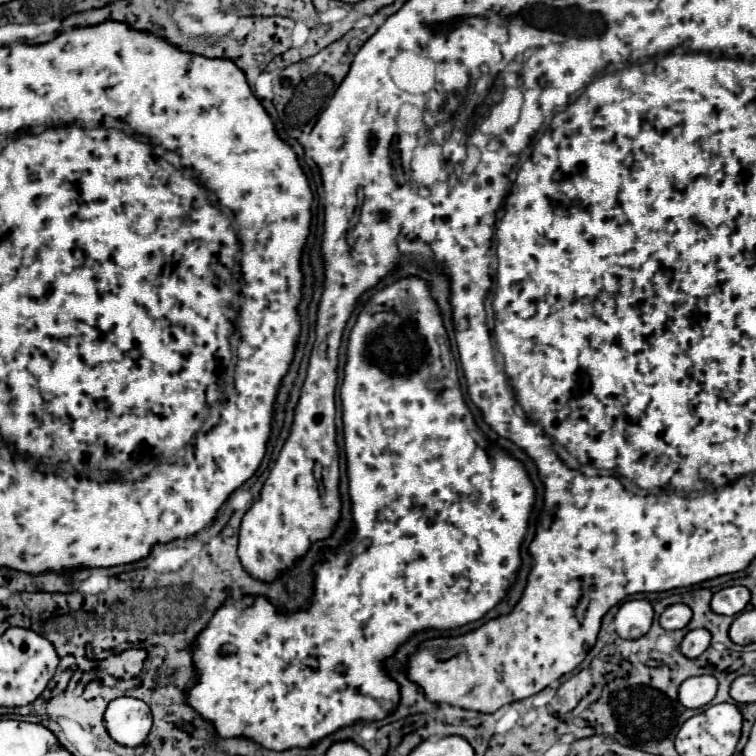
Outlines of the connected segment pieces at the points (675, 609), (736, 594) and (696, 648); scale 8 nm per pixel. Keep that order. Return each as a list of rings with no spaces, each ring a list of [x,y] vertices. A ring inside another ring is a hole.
[[[672,604],[660,614],[660,626],[664,630],[678,630],[684,628],[690,622],[690,618],[692,618],[692,610],[688,610],[688,606]]]
[[[728,586],[712,596],[712,610],[724,616],[740,614],[750,602],[750,590],[746,586]]]
[[[690,630],[680,644],[680,652],[688,658],[698,658],[708,646],[710,646],[708,630]]]

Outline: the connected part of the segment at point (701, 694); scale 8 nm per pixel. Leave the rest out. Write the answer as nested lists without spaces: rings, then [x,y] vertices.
[[[714,676],[688,678],[680,686],[680,702],[686,708],[702,708],[712,702],[712,698],[716,696],[716,688],[718,688],[718,682]]]

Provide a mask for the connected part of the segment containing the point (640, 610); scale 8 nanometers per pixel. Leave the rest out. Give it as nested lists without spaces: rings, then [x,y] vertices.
[[[628,600],[620,606],[614,618],[614,626],[620,638],[636,640],[650,630],[652,618],[654,618],[654,610],[648,600]]]

